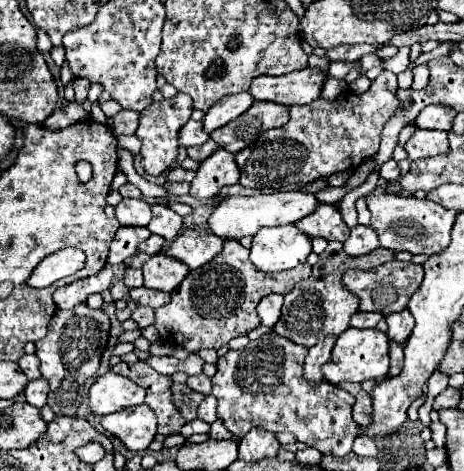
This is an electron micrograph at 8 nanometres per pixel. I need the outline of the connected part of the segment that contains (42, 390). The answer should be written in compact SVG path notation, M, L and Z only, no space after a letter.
M44 378L28 382L28 386L24 388L24 396L26 396L28 404L42 408L46 404L46 396L48 396L48 382Z

